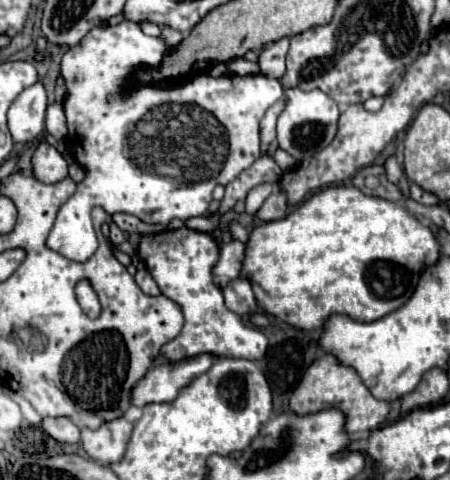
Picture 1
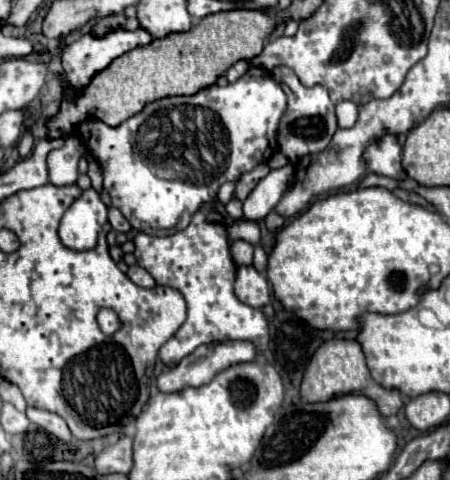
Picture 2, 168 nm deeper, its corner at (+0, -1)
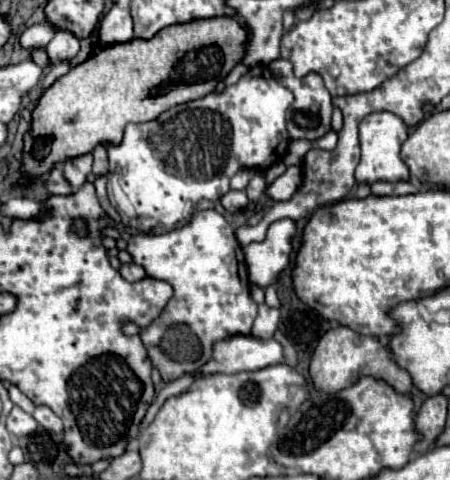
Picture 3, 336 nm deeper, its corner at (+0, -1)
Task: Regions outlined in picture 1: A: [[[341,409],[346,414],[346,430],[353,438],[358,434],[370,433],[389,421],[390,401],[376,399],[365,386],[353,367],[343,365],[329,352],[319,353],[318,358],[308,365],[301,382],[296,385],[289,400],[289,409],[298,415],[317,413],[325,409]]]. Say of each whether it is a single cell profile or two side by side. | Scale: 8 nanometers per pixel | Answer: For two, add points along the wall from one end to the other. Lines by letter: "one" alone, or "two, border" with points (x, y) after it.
A: one

